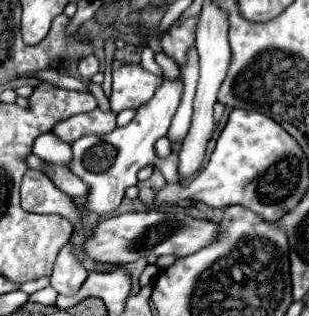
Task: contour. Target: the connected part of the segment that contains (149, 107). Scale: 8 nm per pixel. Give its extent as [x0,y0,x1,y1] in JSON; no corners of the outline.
[69,78,183,214]

